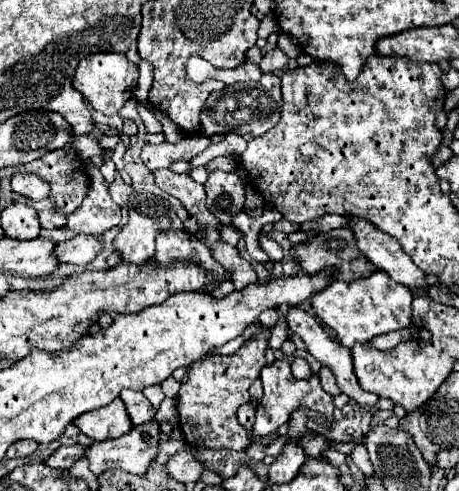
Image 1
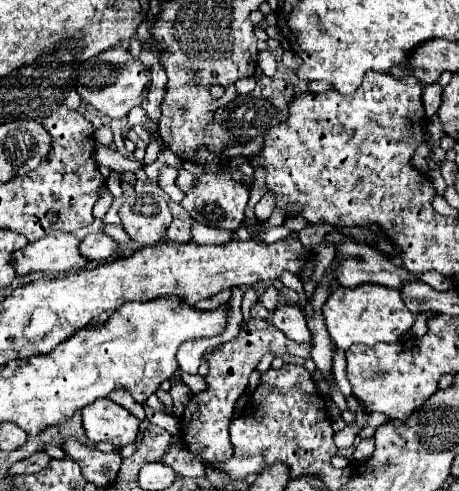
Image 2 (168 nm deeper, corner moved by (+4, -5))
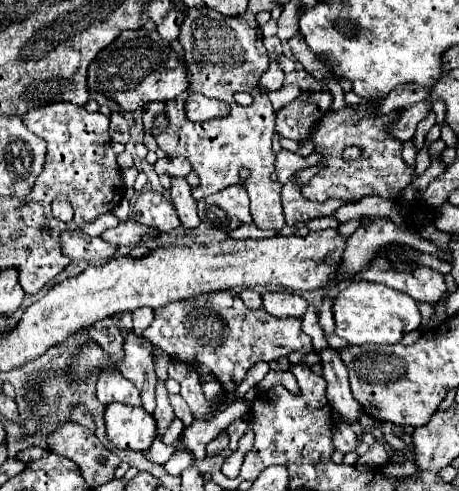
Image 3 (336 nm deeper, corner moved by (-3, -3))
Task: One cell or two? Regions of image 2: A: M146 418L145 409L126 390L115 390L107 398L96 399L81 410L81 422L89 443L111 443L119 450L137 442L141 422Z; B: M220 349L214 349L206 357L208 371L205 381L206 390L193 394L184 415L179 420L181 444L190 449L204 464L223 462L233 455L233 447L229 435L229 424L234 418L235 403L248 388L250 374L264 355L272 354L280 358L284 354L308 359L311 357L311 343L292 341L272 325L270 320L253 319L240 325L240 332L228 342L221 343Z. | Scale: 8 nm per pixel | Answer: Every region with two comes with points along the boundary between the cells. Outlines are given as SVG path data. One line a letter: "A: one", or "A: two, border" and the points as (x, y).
A: two, border (107, 398), (127, 409), (140, 422)
B: one

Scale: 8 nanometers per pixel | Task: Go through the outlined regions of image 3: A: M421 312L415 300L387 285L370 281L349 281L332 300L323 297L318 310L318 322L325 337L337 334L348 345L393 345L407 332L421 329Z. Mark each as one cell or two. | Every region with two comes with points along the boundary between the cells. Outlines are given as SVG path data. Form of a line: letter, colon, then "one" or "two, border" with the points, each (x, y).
A: two, border (333, 300), (331, 312), (334, 321), (334, 333)

